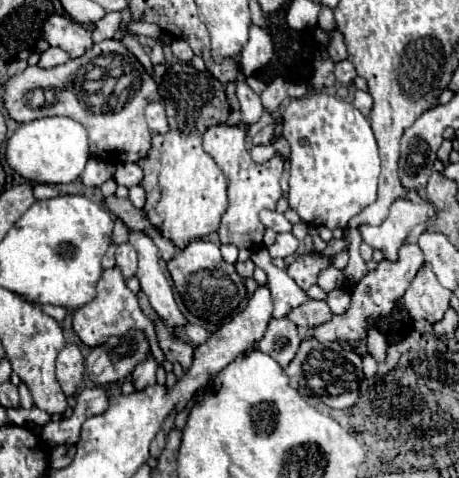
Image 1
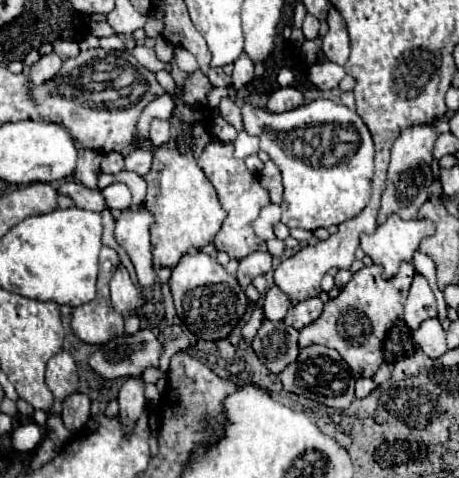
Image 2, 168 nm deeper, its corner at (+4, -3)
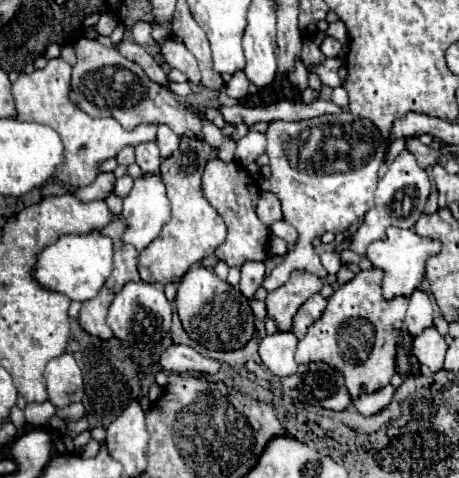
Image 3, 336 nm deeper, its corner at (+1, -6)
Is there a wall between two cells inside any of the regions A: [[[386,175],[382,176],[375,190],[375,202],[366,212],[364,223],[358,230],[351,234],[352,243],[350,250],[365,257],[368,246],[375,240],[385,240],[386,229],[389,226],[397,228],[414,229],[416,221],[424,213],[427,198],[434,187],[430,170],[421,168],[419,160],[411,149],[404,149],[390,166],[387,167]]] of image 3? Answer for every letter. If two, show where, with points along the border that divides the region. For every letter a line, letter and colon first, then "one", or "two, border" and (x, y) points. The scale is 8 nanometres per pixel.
A: one

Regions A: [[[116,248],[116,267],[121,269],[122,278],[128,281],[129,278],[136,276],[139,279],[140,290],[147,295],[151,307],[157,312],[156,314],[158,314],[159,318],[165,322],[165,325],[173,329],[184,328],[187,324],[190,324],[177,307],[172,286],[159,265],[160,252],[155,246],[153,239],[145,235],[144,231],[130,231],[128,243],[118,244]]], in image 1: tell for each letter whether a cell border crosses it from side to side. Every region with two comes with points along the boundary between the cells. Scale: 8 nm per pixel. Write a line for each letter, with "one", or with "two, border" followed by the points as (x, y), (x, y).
A: two, border (128, 243), (137, 252), (136, 275)

